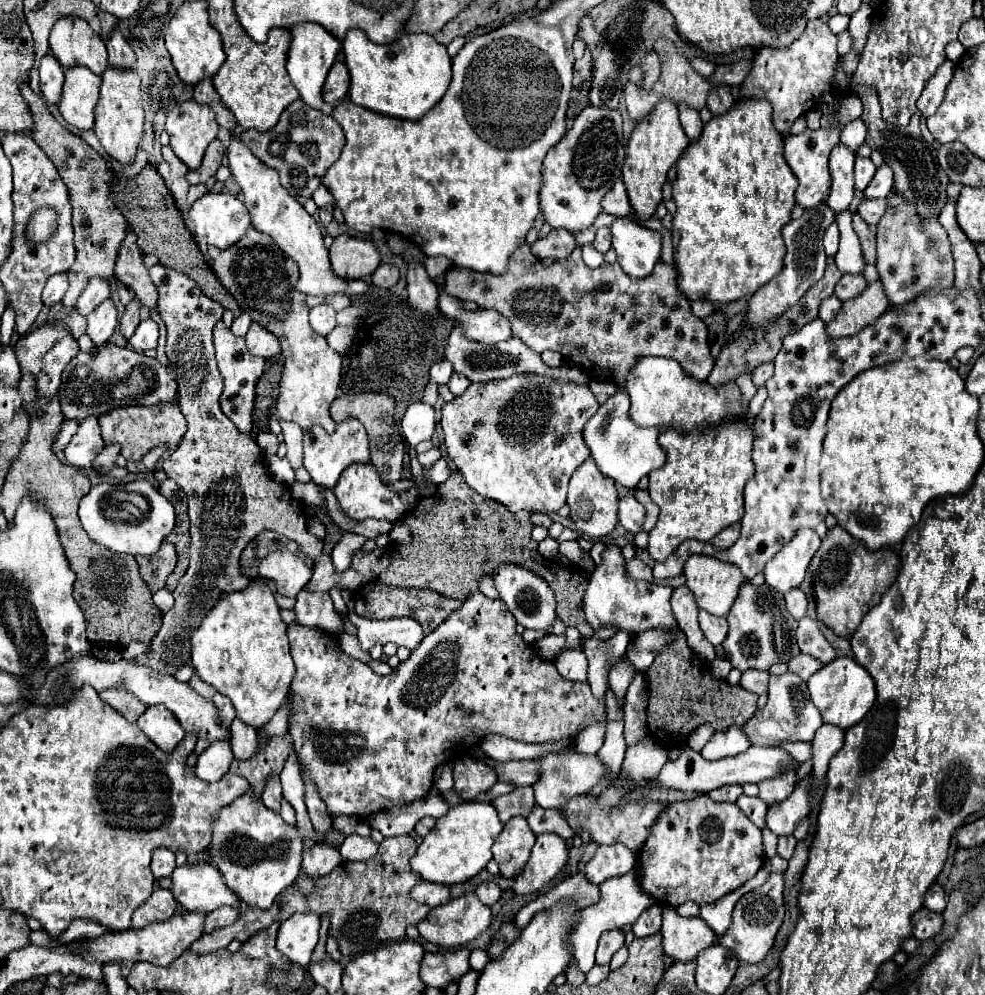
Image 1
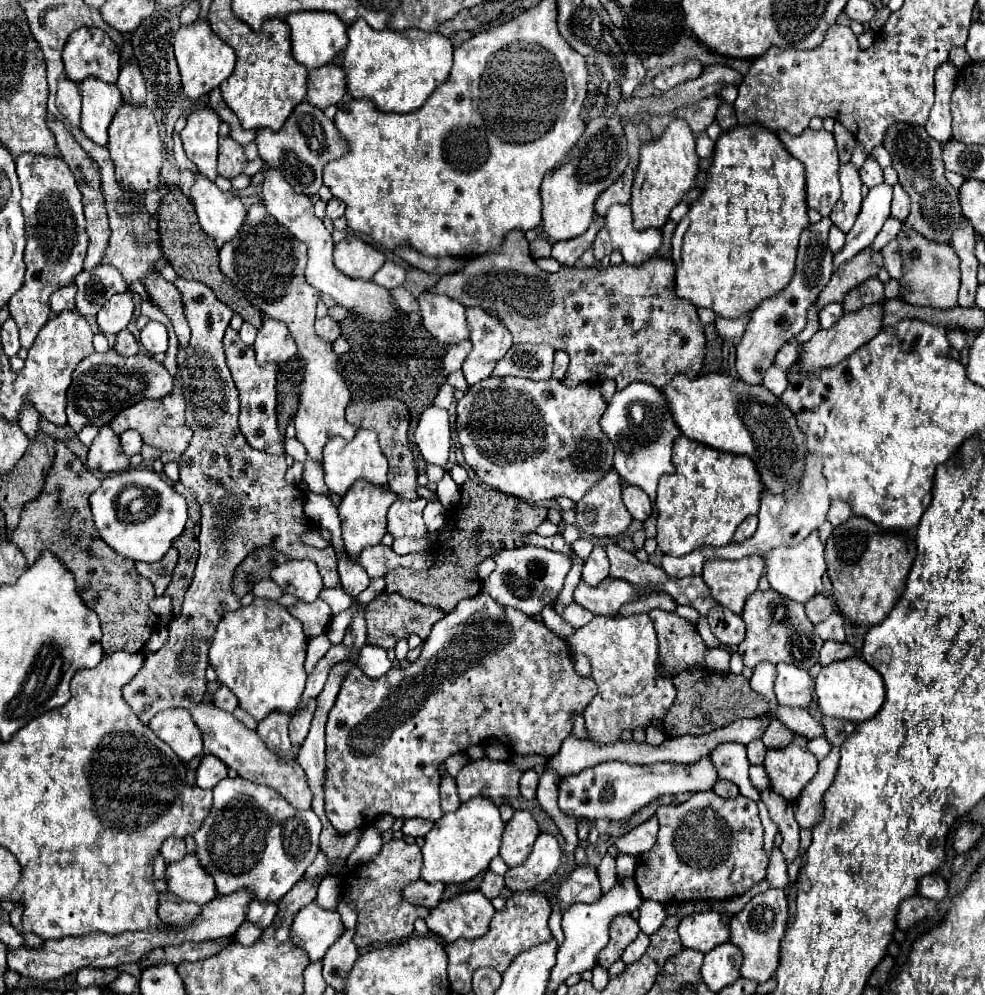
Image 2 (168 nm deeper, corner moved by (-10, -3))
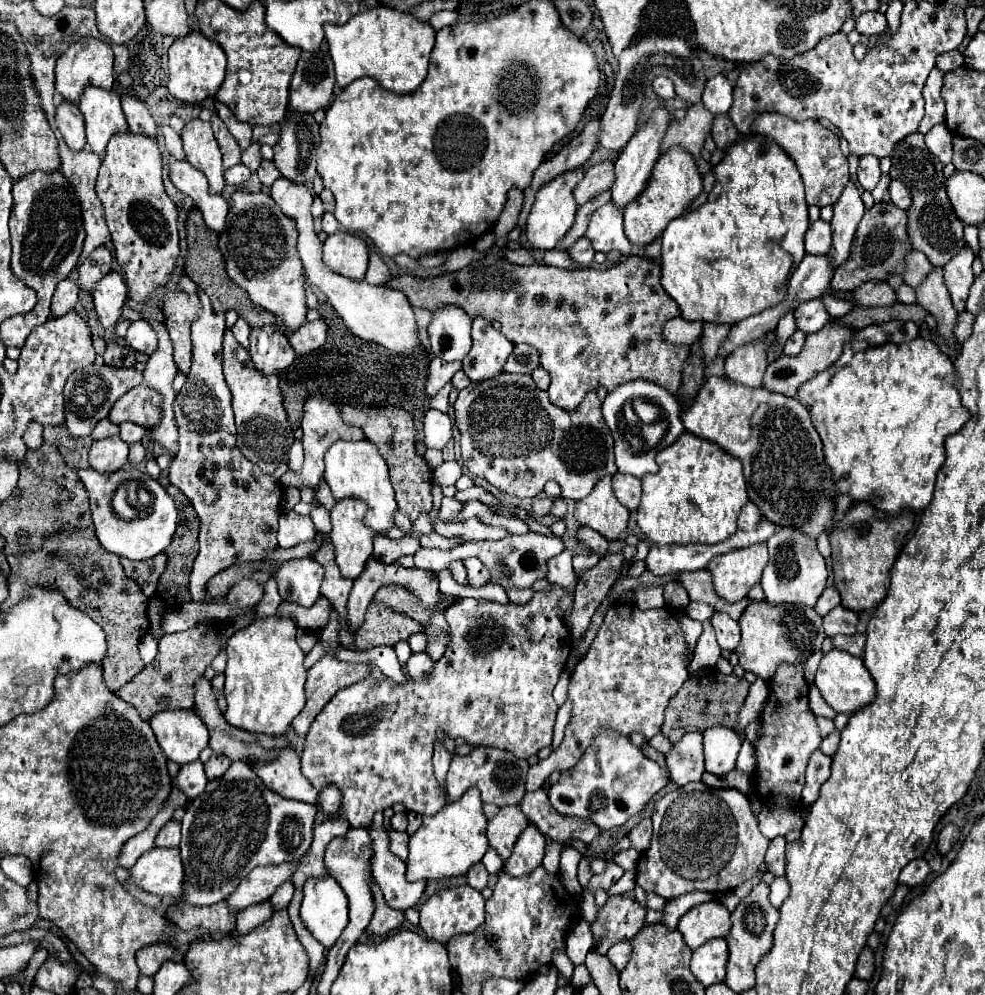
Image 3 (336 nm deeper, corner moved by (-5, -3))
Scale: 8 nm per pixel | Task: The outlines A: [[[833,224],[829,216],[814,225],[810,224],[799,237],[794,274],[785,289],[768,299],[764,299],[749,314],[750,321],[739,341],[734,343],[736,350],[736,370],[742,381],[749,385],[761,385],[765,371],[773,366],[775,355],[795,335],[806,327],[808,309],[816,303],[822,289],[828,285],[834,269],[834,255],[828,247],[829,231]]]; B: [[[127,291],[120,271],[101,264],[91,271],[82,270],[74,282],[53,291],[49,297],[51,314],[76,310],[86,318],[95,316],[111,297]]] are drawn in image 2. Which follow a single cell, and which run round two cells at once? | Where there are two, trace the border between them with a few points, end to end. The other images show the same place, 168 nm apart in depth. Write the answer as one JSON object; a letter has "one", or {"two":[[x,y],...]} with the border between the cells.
{"A":"one","B":{"two":[[74,282],[76,287],[75,309]]}}

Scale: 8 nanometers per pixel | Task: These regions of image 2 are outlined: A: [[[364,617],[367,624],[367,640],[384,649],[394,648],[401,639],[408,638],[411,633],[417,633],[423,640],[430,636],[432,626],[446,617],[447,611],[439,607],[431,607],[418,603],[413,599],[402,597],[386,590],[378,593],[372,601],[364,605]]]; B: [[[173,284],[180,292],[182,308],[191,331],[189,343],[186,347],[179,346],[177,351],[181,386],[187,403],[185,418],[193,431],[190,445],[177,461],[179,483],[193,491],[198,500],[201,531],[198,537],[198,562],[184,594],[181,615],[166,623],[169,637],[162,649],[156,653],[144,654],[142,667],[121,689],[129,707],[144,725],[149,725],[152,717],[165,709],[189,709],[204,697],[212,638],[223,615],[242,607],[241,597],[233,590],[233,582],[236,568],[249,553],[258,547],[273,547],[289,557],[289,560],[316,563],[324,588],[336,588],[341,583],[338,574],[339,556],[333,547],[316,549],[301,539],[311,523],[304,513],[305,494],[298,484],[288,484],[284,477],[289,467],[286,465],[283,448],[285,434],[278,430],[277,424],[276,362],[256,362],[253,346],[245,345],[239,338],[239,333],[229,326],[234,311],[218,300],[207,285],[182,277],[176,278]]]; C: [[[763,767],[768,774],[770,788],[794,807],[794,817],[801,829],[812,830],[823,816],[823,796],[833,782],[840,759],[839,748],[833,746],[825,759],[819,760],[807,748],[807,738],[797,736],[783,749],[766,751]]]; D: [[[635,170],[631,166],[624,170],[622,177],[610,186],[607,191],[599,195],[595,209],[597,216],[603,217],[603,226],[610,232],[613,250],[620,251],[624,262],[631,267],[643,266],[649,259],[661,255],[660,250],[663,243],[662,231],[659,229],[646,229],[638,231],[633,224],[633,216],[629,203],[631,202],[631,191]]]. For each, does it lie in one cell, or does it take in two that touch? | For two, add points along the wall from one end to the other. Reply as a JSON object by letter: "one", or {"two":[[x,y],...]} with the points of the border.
{"A":"one","B":{"two":[[229,326],[224,331],[222,345],[238,392],[239,430],[252,446],[284,456]]},"C":{"two":[[819,760],[817,770],[799,793],[795,805]]},"D":{"two":[[628,205],[613,205],[604,217]]}}

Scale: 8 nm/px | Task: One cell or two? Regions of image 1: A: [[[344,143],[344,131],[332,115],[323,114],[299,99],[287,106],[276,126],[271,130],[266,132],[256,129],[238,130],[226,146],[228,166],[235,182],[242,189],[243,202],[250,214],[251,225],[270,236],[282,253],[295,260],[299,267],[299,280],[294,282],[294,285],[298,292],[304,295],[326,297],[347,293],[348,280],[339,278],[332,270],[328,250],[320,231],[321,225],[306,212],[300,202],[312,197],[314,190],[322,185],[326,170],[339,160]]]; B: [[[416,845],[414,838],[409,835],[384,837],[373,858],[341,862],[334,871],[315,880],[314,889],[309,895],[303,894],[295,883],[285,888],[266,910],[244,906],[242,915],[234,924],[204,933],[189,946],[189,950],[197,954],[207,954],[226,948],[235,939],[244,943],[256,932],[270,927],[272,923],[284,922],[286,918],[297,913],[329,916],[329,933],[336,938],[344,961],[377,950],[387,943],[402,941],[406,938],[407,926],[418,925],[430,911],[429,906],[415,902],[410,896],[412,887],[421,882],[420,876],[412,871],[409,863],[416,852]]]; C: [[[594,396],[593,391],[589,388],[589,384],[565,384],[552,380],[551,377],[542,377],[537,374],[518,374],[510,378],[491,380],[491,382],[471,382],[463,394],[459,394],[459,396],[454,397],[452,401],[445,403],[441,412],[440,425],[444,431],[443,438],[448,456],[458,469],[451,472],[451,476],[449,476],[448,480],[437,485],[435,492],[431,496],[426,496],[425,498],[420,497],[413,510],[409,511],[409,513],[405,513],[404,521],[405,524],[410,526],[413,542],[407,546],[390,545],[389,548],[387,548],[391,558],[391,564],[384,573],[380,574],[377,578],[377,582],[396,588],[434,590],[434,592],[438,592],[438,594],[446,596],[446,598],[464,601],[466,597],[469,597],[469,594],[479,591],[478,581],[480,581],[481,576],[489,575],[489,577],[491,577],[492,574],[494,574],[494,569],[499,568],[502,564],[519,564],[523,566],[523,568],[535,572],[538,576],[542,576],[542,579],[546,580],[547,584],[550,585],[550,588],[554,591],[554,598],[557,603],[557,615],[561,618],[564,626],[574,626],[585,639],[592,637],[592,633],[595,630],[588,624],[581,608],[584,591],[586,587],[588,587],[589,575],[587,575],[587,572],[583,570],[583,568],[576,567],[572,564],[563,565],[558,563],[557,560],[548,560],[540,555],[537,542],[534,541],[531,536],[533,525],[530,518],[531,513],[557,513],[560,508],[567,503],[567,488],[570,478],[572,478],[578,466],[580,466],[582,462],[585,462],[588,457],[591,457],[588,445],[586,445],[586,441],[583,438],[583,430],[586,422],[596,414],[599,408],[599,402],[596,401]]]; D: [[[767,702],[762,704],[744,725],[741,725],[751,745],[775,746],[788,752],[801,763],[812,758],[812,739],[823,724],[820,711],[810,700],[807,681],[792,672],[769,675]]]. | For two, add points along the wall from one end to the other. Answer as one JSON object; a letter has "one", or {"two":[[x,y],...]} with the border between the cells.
{"A":{"two":[[236,133],[263,163],[277,172],[281,185],[300,200]]},"B":"one","C":{"two":[[456,470],[480,495],[503,503],[511,511],[531,512]]},"D":{"two":[[810,743],[805,741],[786,741],[782,742],[779,746]]}}

